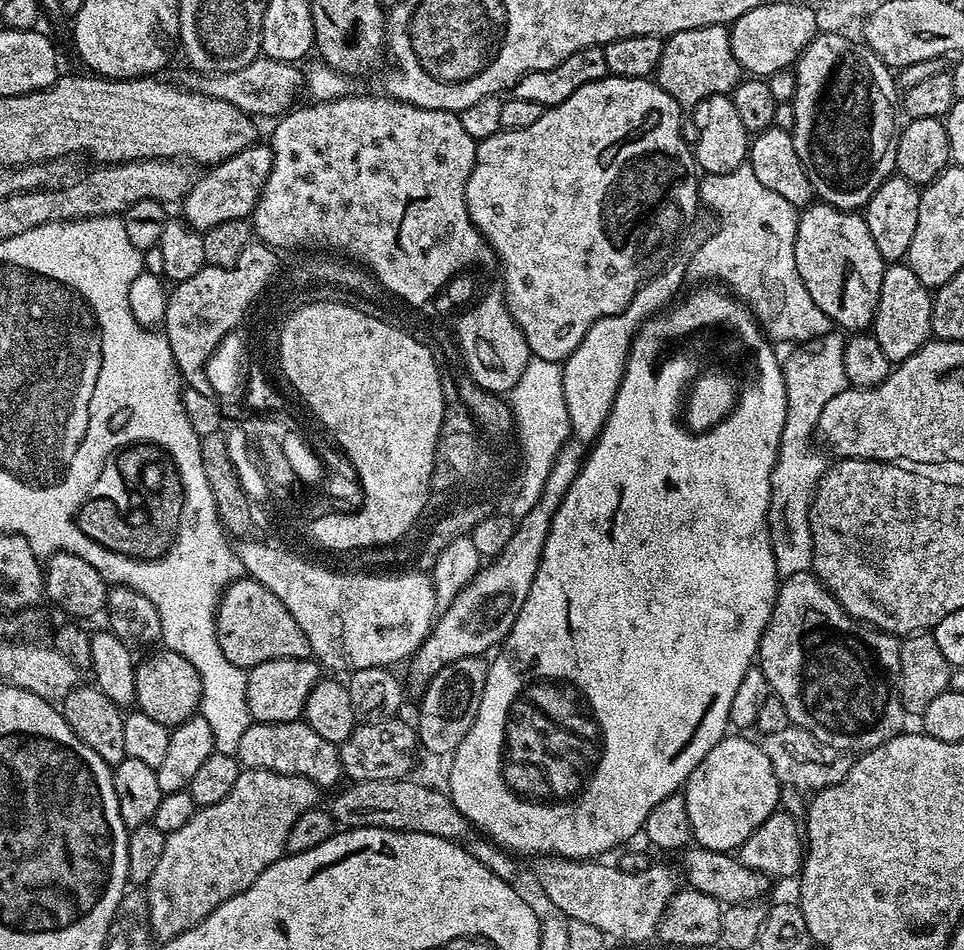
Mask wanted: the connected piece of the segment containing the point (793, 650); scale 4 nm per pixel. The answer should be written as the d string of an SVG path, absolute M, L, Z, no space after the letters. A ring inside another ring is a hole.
M811 571L783 577L772 616L760 639L758 667L766 674L773 693L782 698L789 721L804 728L818 742L845 754L863 754L904 732L906 713L900 697L900 640L855 620L832 597Z

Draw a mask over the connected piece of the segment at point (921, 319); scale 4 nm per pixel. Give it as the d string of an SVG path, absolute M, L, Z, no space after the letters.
M892 262L885 267L880 301L876 307L874 335L888 360L903 362L928 343L932 336L932 298L933 293L918 282L914 270L910 270L907 263Z

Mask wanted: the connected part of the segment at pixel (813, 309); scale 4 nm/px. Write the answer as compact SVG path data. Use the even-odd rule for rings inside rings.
M747 162L730 174L705 175L699 181L699 199L716 211L720 225L717 226L716 233L709 240L705 239L698 251L692 255L691 279L700 280L696 282L729 284L724 286L730 289L731 295L746 305L748 311L756 317L756 323L764 329L765 336L773 342L781 340L784 344L792 344L791 346L803 346L808 341L819 340L821 336L827 336L833 331L831 318L822 314L814 298L810 298L810 290L806 290L802 274L798 274L798 266L794 262L798 219L798 210L794 205L786 202L786 198L774 194L774 190L766 190L766 186L758 182L758 177Z

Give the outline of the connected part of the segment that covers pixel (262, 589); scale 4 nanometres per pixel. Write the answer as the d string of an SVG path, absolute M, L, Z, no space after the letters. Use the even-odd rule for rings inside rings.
M251 578L233 580L217 603L216 637L222 654L234 666L249 670L274 659L309 659L312 647L294 622L294 614L266 586Z

